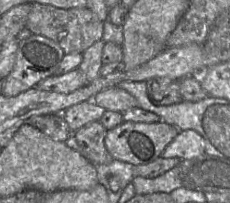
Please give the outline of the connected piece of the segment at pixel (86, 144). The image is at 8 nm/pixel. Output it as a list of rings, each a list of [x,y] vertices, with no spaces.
[[[100,121],[88,123],[74,132],[81,154],[94,165],[109,164],[114,160],[105,146],[107,132]]]

